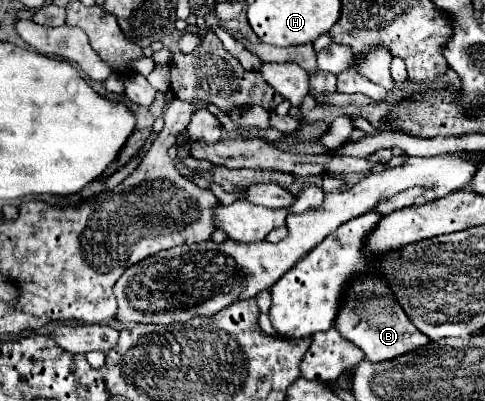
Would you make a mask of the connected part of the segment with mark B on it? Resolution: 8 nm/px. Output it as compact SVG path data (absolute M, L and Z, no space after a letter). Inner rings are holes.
M366 277L350 285L344 299L344 309L340 309L340 317L336 319L334 327L342 333L342 337L356 343L370 363L392 361L428 343L428 337L424 337L424 333L420 333L408 321L408 317L396 303L390 287L378 277Z

